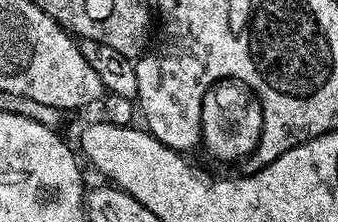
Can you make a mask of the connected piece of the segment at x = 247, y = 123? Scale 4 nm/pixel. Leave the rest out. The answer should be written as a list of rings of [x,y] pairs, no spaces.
[[[237,81],[216,83],[202,99],[202,131],[203,149],[213,158],[225,163],[250,158],[263,135],[262,109],[254,92]]]

